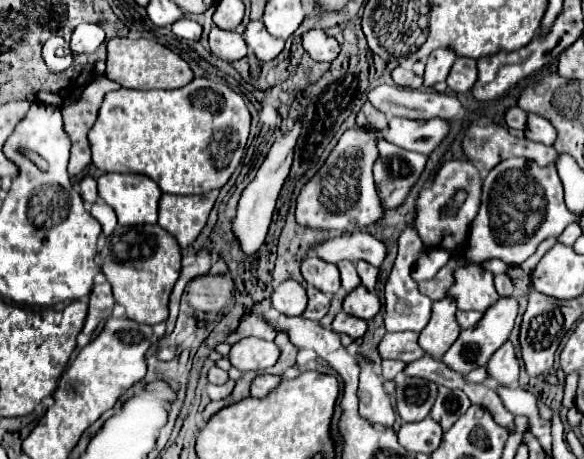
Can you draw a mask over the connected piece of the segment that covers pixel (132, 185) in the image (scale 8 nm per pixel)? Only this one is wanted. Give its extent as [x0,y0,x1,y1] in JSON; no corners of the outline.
[98,173,160,225]

